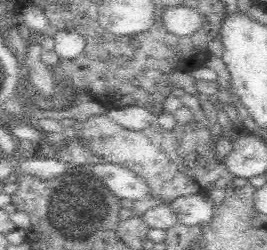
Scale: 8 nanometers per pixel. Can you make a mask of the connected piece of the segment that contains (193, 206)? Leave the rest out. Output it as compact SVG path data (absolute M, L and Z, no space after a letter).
M186 196L186 198L176 199L170 204L170 209L176 217L176 223L193 227L208 222L214 214L214 208L209 196Z

